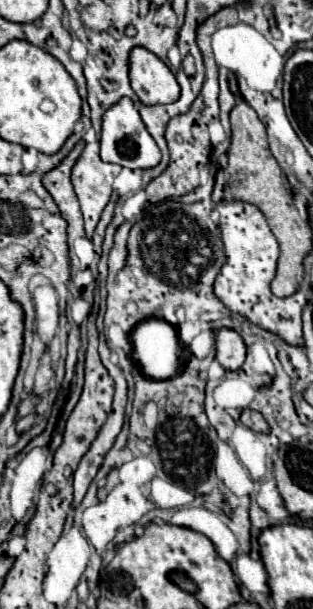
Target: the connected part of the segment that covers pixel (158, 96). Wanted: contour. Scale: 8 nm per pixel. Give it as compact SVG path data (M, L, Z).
M134 47L130 51L130 83L144 105L172 103L180 95L174 73L144 47Z

